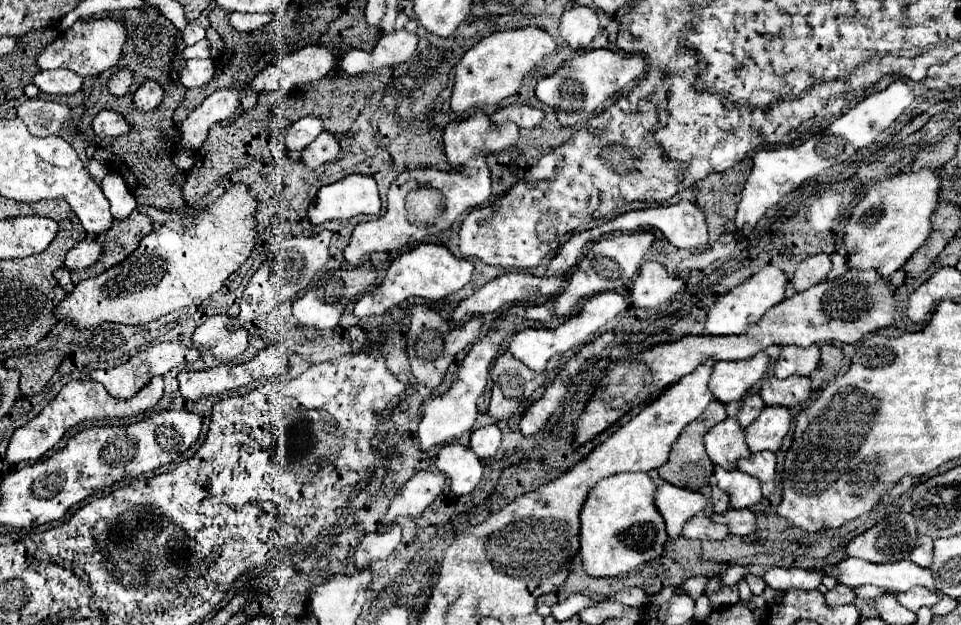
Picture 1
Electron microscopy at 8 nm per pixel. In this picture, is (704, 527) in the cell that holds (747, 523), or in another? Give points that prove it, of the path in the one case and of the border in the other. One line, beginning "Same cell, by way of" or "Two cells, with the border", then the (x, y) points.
Two cells, with the border (708, 516), (708, 518), (712, 519), (712, 522), (726, 525), (729, 530), (729, 535)

